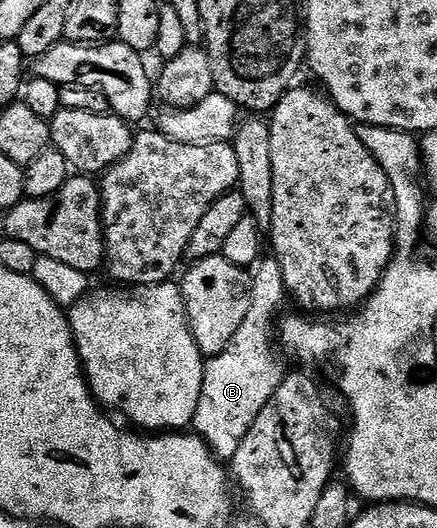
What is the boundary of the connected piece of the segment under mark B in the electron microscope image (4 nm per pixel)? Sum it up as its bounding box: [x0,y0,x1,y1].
[192,257,287,460]

